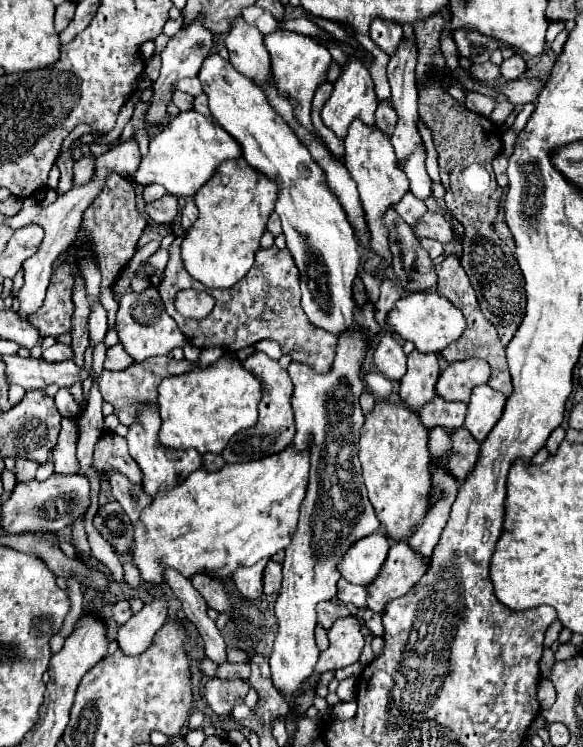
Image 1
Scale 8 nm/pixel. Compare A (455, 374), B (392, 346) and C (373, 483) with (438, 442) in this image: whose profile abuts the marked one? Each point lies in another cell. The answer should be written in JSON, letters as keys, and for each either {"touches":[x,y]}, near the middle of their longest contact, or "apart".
{"A":"apart","B":"apart","C":{"touches":[428,447]}}

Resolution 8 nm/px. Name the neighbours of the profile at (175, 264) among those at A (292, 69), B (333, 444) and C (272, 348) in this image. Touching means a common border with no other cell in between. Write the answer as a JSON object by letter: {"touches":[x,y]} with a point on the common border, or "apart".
{"A":"apart","B":{"touches":[312,366]},"C":{"touches":[272,340]}}

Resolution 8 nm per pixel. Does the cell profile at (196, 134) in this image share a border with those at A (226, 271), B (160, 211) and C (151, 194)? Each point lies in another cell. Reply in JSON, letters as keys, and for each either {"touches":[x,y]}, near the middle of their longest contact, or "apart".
{"A":{"touches":[212,174]},"B":{"touches":[175,195]},"C":{"touches":[158,184]}}

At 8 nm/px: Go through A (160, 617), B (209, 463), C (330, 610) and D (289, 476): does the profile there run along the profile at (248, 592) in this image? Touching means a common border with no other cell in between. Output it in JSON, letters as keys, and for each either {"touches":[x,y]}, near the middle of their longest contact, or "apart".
{"A":"apart","B":"apart","C":"apart","D":{"touches":[248,566]}}

